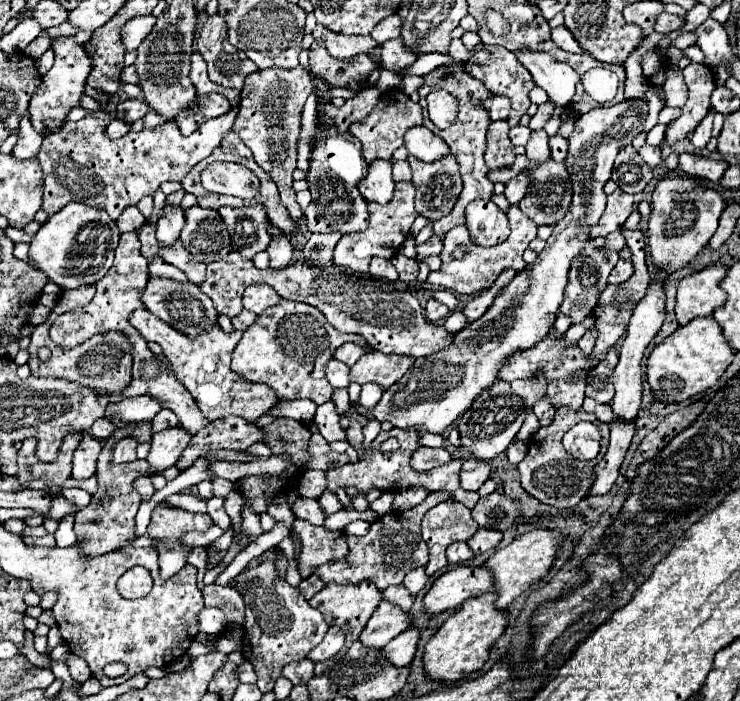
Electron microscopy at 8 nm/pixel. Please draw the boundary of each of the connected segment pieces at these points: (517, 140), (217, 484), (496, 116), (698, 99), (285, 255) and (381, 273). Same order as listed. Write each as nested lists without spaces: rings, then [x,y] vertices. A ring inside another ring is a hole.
[[[517,125],[509,131],[509,139],[513,141],[513,145],[527,145],[529,137],[531,137],[531,129],[523,125]]]
[[[215,477],[215,481],[213,481],[213,495],[227,497],[229,491],[231,491],[231,487],[233,487],[233,483],[229,483],[229,481],[221,479],[221,477]]]
[[[493,95],[491,99],[483,101],[483,107],[485,107],[485,109],[489,109],[491,121],[499,121],[499,119],[507,119],[507,117],[509,117],[509,109],[511,109],[511,103],[507,101],[507,97],[499,97],[499,95]]]
[[[689,63],[683,69],[683,77],[685,77],[685,83],[687,83],[687,89],[689,89],[689,99],[683,105],[681,115],[673,123],[667,125],[663,143],[669,145],[669,147],[687,139],[711,109],[709,97],[715,89],[713,71],[707,65]]]
[[[273,237],[269,247],[267,247],[267,253],[269,253],[269,267],[271,269],[283,269],[289,265],[291,257],[293,257],[293,245],[289,243],[287,237]]]
[[[375,259],[369,265],[369,273],[377,279],[389,279],[389,281],[397,281],[397,271],[393,267],[391,261],[387,259]]]

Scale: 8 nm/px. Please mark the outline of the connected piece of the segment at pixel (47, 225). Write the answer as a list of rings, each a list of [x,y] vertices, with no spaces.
[[[69,203],[53,213],[35,233],[29,249],[29,261],[35,263],[49,281],[61,289],[75,289],[85,283],[97,283],[113,265],[113,253],[119,241],[115,221],[103,211],[83,203]]]

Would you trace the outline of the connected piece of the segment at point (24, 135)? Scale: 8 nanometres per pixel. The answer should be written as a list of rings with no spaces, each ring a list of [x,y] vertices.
[[[29,113],[21,119],[17,137],[19,137],[19,139],[17,139],[17,145],[15,145],[15,149],[13,149],[13,155],[15,155],[17,159],[21,159],[21,161],[33,159],[33,157],[39,153],[39,149],[41,149],[43,137],[39,137],[39,133],[33,129]]]

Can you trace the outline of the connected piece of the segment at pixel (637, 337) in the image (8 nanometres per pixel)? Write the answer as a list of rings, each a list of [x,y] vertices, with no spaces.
[[[659,273],[659,279],[655,283],[651,283],[647,295],[637,303],[633,317],[629,321],[627,327],[627,335],[625,341],[621,345],[619,351],[619,363],[613,371],[613,385],[615,385],[615,397],[611,401],[611,409],[617,421],[633,421],[637,417],[639,405],[641,405],[641,391],[643,391],[643,371],[641,371],[641,359],[643,353],[647,349],[647,345],[651,343],[651,339],[657,335],[657,331],[663,325],[663,317],[665,317],[665,293],[663,293],[663,283],[661,283],[663,273]]]

